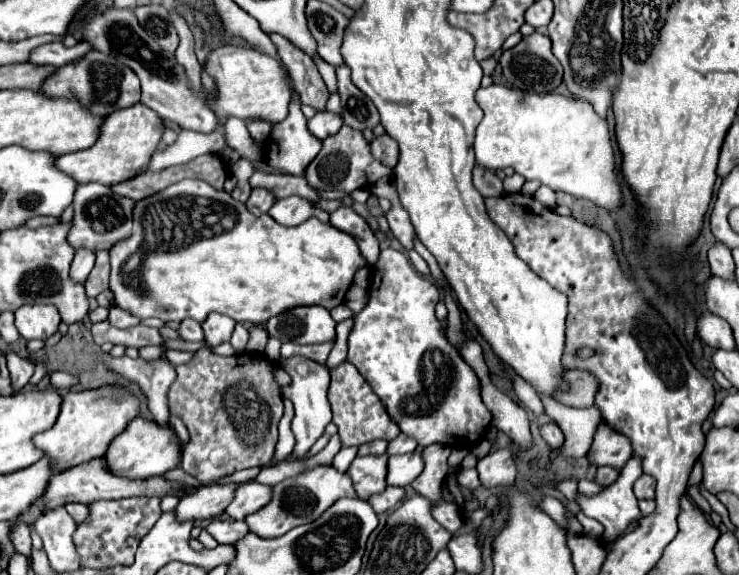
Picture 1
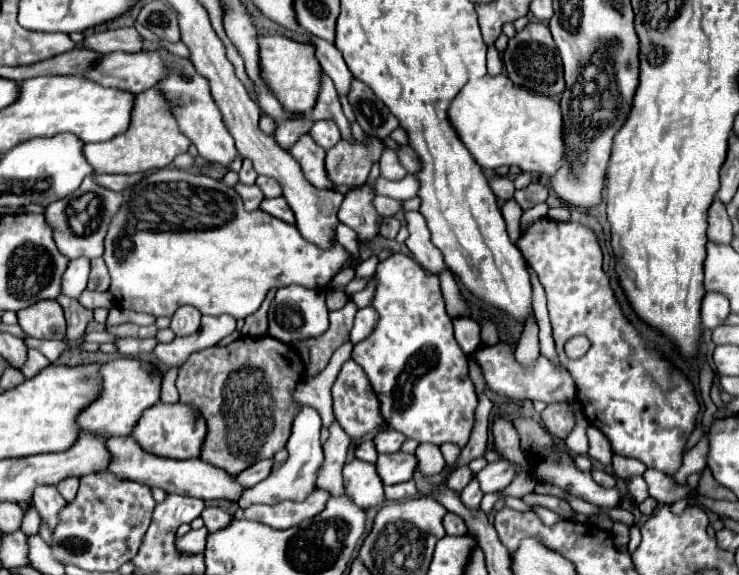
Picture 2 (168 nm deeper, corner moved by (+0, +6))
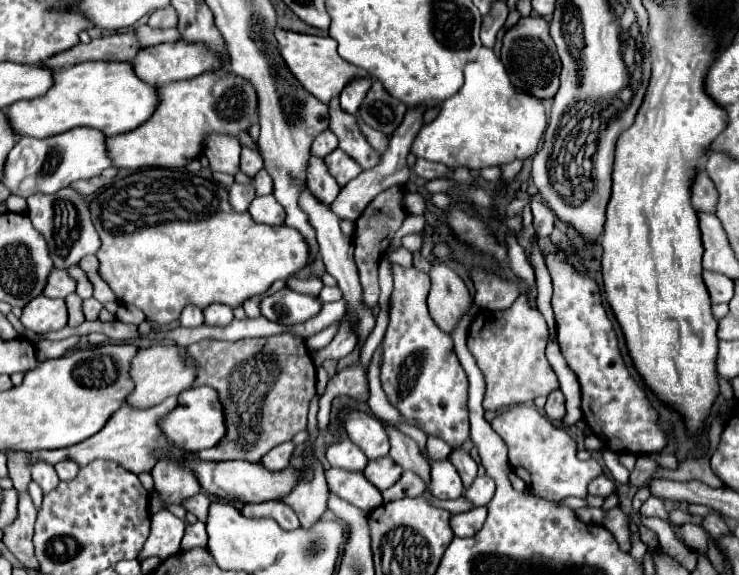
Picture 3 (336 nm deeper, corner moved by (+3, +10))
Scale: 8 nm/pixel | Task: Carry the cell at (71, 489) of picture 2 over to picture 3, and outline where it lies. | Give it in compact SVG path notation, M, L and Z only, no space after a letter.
M60 461L54 465L56 467L56 473L62 481L68 481L68 479L74 479L80 471L80 467L74 463L74 461Z

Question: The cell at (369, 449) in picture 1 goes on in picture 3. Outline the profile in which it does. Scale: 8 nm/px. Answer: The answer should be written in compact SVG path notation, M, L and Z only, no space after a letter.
M342 437L342 441L336 441L334 445L328 447L326 459L332 467L346 469L346 471L364 471L368 463L364 453L360 453L360 449L352 445L352 441L346 437Z

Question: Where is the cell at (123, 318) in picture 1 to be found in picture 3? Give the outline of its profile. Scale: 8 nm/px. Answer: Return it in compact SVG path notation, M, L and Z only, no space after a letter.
M90 297L90 299L86 299L84 301L84 305L82 305L82 311L84 311L84 317L86 319L98 319L98 313L100 313L100 309L102 309L102 303L100 301L96 301L94 297Z

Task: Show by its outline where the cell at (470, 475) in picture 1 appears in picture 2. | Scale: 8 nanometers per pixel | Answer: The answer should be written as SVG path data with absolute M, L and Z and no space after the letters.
M459 467L453 469L449 479L447 479L447 487L453 491L463 491L463 487L467 487L467 483L473 479L473 471L469 467Z

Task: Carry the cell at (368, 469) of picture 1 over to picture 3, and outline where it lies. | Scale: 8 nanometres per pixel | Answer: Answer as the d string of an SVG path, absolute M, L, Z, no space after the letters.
M328 469L326 483L330 493L352 503L354 507L370 513L382 505L380 491L364 477L364 473L348 473L344 469Z

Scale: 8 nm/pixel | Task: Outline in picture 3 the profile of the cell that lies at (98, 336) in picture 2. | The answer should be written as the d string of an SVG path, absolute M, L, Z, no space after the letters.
M72 336L64 341L40 341L38 343L38 361L54 359L64 355L70 347L74 347L79 341L79 336Z

